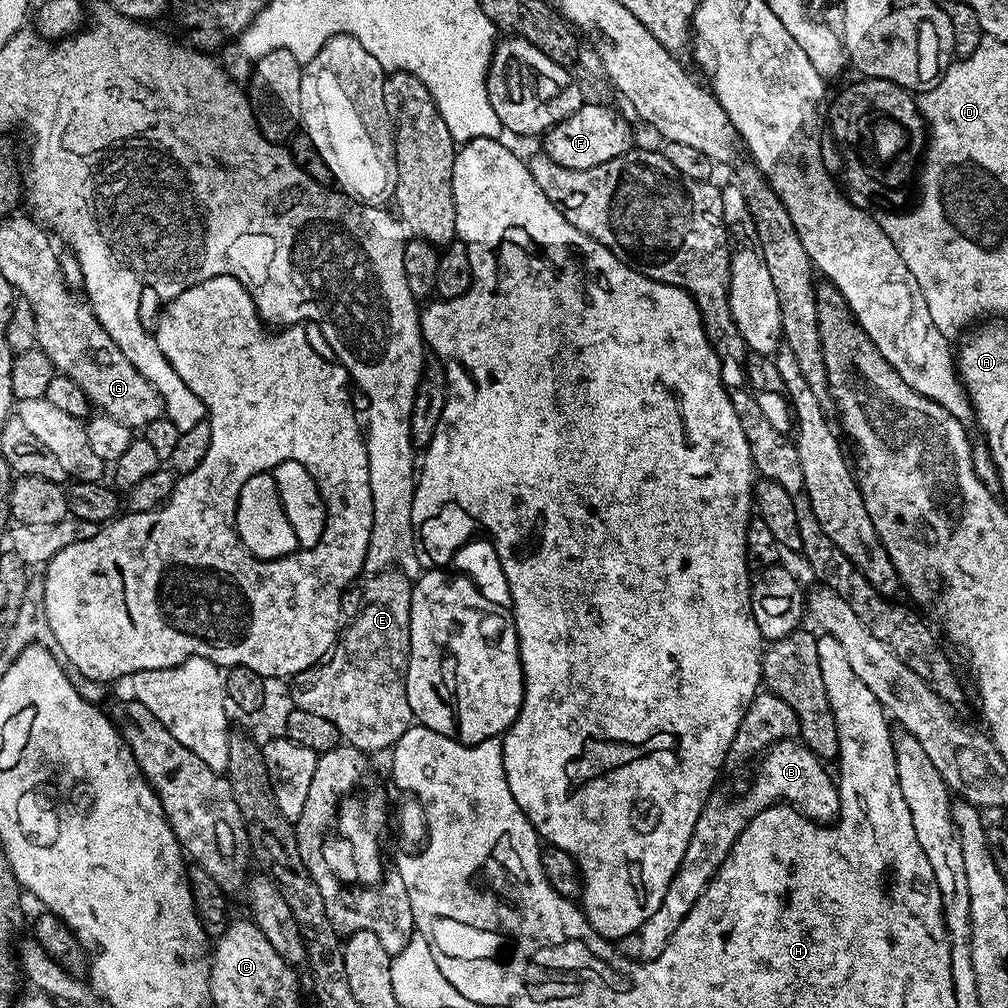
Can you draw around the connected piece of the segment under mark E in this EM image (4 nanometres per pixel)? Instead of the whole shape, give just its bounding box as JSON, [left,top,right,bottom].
[290,570,414,754]

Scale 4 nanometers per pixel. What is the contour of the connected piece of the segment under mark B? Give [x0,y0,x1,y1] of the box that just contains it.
[639,740,840,961]

